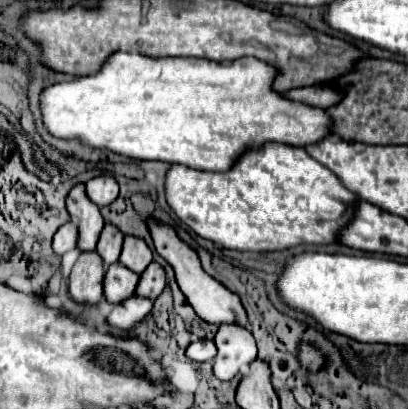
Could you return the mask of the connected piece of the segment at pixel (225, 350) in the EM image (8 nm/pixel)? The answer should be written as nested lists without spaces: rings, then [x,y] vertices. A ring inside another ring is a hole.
[[[222,323],[214,341],[218,347],[214,373],[222,381],[232,379],[240,367],[246,367],[256,359],[256,341],[246,327],[236,323]]]

